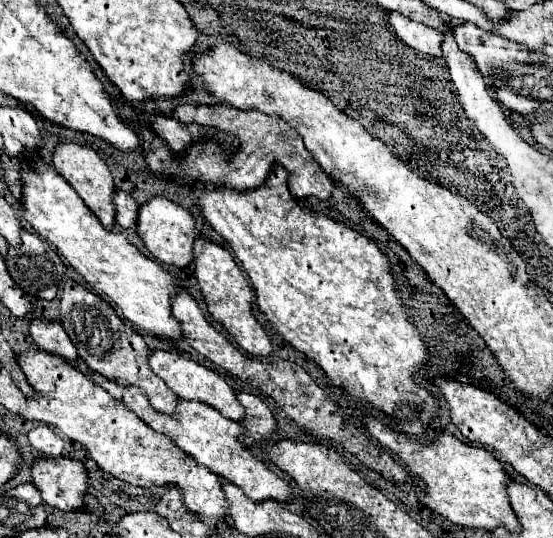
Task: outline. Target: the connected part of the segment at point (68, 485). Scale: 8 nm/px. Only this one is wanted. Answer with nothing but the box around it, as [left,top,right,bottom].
[30,458,86,512]

